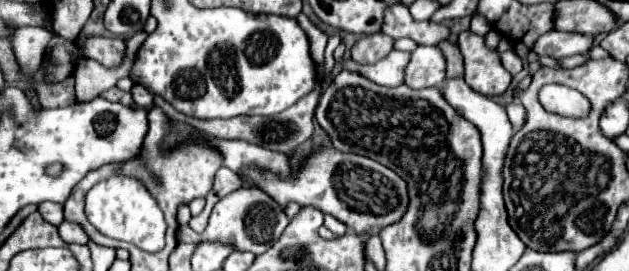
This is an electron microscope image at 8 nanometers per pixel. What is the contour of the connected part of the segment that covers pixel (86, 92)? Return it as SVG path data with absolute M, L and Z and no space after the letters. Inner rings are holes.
M142 30L134 38L128 40L126 62L118 70L108 70L108 68L100 66L97 61L82 57L78 63L78 70L74 72L74 76L76 76L76 98L80 102L88 102L94 96L106 92L108 88L112 88L118 78L130 78L132 68L134 68L132 58L136 58L136 52L140 50L146 36L148 36L148 32Z

